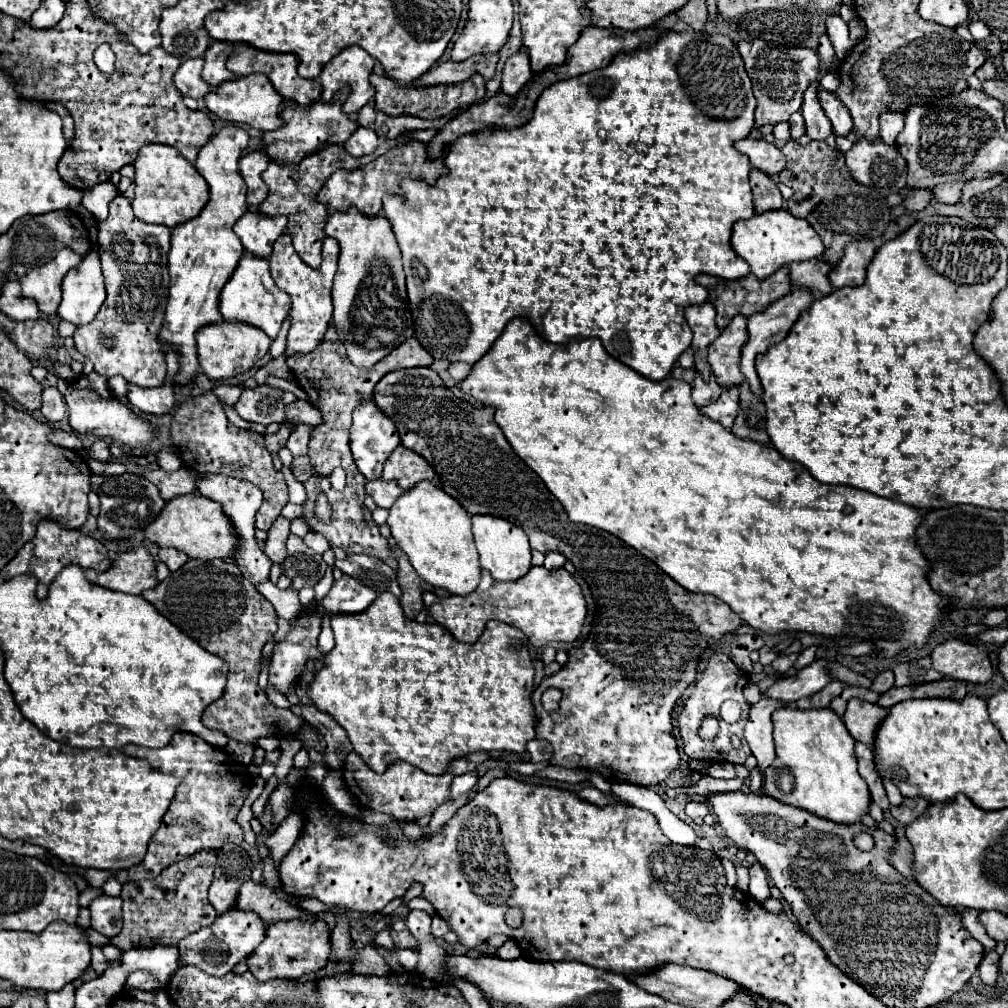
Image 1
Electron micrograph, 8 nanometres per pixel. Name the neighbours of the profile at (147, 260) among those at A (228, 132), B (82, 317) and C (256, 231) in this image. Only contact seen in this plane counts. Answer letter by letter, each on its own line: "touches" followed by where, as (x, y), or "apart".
A: touches (168, 284)
B: touches (105, 291)
C: apart

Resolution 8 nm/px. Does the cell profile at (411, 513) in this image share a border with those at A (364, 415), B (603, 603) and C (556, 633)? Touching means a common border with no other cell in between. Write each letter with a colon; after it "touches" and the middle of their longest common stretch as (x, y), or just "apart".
A: apart
B: touches (454, 498)
C: touches (472, 590)

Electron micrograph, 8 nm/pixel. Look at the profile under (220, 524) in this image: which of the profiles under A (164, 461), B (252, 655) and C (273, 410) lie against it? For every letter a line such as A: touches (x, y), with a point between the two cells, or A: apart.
A: apart
B: touches (206, 559)
C: apart

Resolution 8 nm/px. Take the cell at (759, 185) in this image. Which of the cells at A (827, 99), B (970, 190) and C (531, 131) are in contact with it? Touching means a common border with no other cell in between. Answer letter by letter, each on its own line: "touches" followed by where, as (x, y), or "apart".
A: apart
B: apart
C: touches (751, 190)

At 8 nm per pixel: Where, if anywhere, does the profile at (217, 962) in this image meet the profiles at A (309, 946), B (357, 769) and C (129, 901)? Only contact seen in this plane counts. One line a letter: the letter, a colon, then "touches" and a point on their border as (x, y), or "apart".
A: touches (259, 943)
B: apart
C: touches (197, 931)

